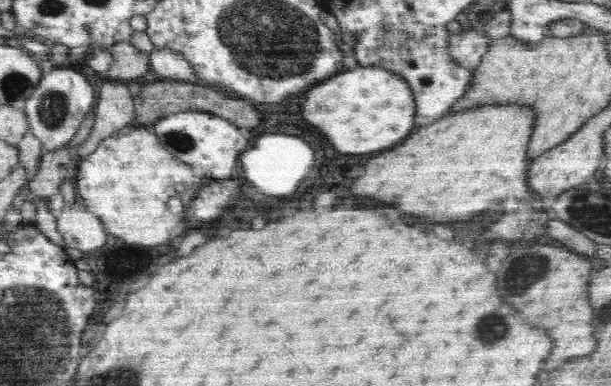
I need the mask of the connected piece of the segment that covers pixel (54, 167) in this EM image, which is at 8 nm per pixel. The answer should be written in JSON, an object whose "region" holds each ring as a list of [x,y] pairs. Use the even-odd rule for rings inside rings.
{"region":[[[91,110],[86,114],[84,121],[77,127],[73,138],[63,147],[52,151],[44,151],[38,163],[38,171],[32,181],[25,188],[25,195],[37,201],[42,197],[50,197],[60,193],[60,184],[68,180],[68,163],[70,153],[76,145],[86,141],[90,135],[90,129],[94,125],[95,112]]]}

